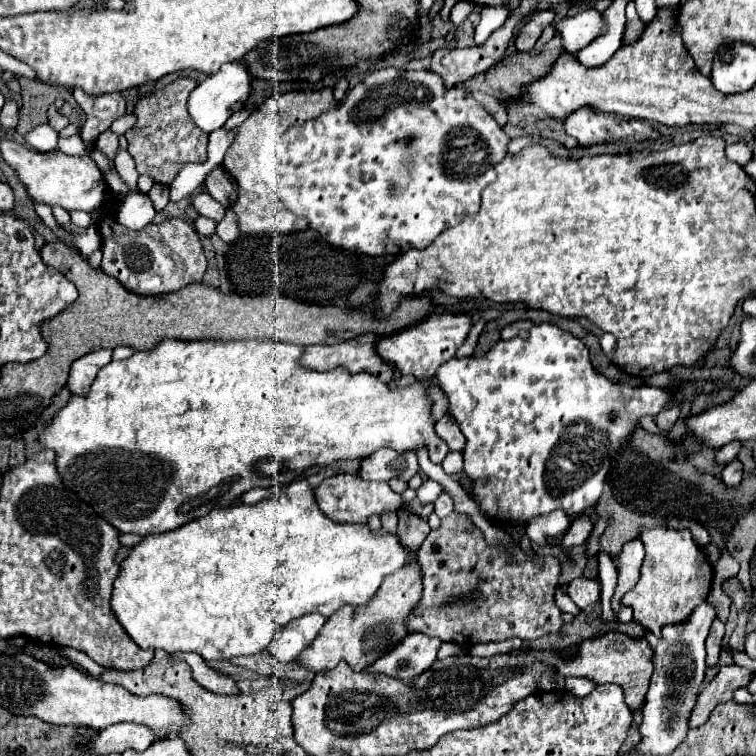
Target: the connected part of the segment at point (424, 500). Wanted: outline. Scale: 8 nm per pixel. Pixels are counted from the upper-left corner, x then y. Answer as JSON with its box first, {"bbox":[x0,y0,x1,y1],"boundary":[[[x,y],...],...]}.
{"bbox":[417,480,443,506],"boundary":[[[425,480],[425,482],[421,484],[421,488],[417,490],[417,500],[419,500],[423,506],[425,506],[425,504],[431,504],[441,492],[443,492],[441,484],[431,482],[431,480]]]}

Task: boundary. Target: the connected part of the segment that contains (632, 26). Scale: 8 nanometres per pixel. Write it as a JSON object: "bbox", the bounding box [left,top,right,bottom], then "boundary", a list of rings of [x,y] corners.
{"bbox":[623,4,645,46],"boundary":[[[627,4],[627,30],[625,30],[625,38],[623,38],[623,44],[629,46],[629,44],[635,44],[643,32],[645,32],[645,22],[639,20],[637,12],[633,10],[633,4]]]}

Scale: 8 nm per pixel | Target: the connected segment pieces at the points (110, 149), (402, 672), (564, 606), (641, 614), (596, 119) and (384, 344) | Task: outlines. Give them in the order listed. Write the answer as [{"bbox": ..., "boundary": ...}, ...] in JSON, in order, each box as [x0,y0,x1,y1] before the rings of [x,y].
[{"bbox":[95,130,117,160],"boundary":[[[105,130],[103,134],[99,134],[99,138],[95,140],[95,148],[99,152],[103,152],[109,160],[115,158],[117,154],[117,134],[113,134],[111,130]]]},{"bbox":[367,632,441,682],"boundary":[[[413,632],[397,648],[393,648],[389,656],[383,656],[373,664],[373,668],[367,670],[377,674],[389,674],[393,678],[401,678],[409,682],[413,676],[425,672],[437,660],[439,648],[441,648],[441,640],[429,638],[421,632]]]},{"bbox":[553,588,581,616],"boundary":[[[557,588],[555,596],[553,596],[553,602],[555,602],[555,606],[557,606],[561,612],[569,612],[569,614],[573,614],[573,616],[577,616],[577,614],[581,612],[581,610],[577,608],[577,604],[575,604],[567,594],[563,594],[561,588]]]},{"bbox":[621,528,713,636],"boundary":[[[642,528],[638,538],[644,543],[647,556],[643,560],[637,584],[621,598],[621,604],[633,608],[633,618],[637,624],[651,630],[655,636],[661,636],[661,630],[667,624],[685,622],[697,604],[707,600],[713,568],[707,564],[705,554],[699,550],[689,530]]]},{"bbox":[565,108,659,146],"boundary":[[[579,108],[565,120],[565,132],[577,138],[579,146],[601,144],[609,140],[657,140],[659,134],[641,122],[631,122],[621,116],[605,116],[593,108]]]},{"bbox":[377,314,471,382],"boundary":[[[431,314],[425,320],[395,332],[393,336],[383,336],[377,340],[377,354],[391,362],[401,374],[413,374],[421,382],[433,380],[437,368],[451,360],[457,352],[457,346],[461,346],[471,330],[471,320],[465,314]]]}]

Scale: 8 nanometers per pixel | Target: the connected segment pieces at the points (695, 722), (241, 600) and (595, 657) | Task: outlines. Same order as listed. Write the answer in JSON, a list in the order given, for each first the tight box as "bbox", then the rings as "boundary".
[{"bbox":[689,666,753,730],"boundary":[[[721,666],[717,676],[701,690],[695,708],[691,710],[689,716],[689,730],[705,724],[709,720],[709,714],[713,708],[721,702],[729,702],[733,696],[733,690],[739,686],[747,686],[749,680],[753,678],[751,670],[739,668],[739,666]]]},{"bbox":[111,480,411,662],"boundary":[[[303,480],[303,482],[293,482],[287,490],[279,492],[277,496],[267,498],[255,506],[241,504],[241,506],[231,506],[231,508],[217,508],[217,510],[213,508],[209,512],[209,516],[203,516],[201,520],[193,520],[177,530],[143,536],[141,542],[131,548],[131,554],[119,564],[119,574],[113,582],[113,592],[111,592],[111,610],[117,618],[117,622],[123,626],[123,630],[129,634],[129,638],[139,648],[165,650],[167,654],[197,652],[207,662],[209,660],[229,660],[235,656],[255,654],[255,652],[265,650],[281,628],[285,628],[287,624],[291,624],[293,620],[297,620],[305,614],[321,614],[321,616],[329,618],[343,604],[351,604],[351,606],[369,604],[369,600],[379,590],[381,580],[409,562],[411,562],[411,556],[401,548],[395,534],[385,534],[383,530],[377,534],[371,534],[367,526],[351,526],[351,524],[339,524],[339,522],[329,520],[317,508],[317,502],[313,500],[313,486],[307,480]]]},{"bbox":[553,632,653,710],"boundary":[[[609,632],[603,638],[591,638],[591,640],[581,642],[577,656],[567,658],[567,660],[557,658],[553,664],[559,670],[559,674],[565,678],[583,676],[597,684],[619,684],[623,688],[623,696],[629,708],[637,710],[643,704],[645,694],[649,690],[649,678],[653,672],[651,656],[653,652],[649,644],[645,644],[645,640],[635,640],[621,632]]]}]

